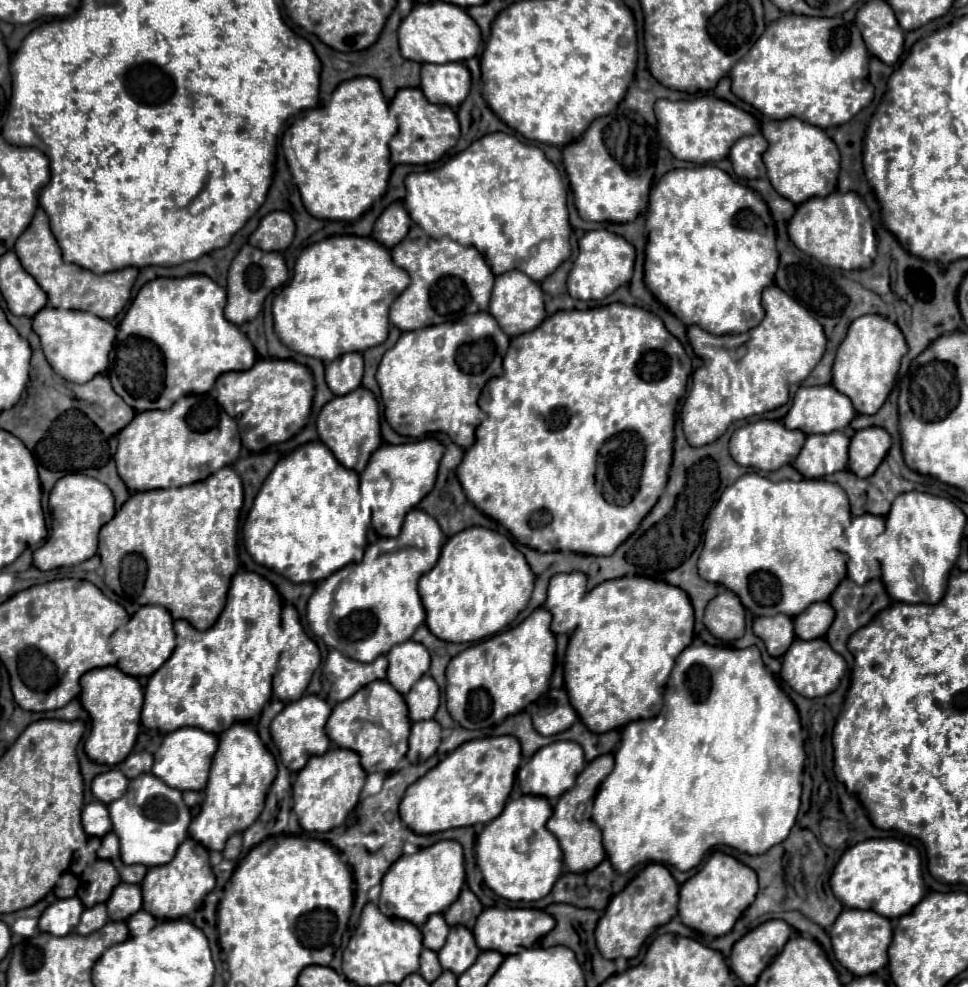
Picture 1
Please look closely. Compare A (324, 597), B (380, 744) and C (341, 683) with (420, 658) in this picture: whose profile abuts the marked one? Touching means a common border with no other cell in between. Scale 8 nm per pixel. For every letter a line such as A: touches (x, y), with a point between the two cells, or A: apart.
A: touches (398, 643)
B: touches (394, 687)
C: touches (387, 666)

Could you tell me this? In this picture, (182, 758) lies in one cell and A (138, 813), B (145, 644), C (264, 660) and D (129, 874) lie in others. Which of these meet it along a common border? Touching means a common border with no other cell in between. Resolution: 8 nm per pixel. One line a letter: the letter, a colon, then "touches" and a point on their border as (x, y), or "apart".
A: touches (165, 782)
B: apart
C: touches (190, 726)
D: apart

